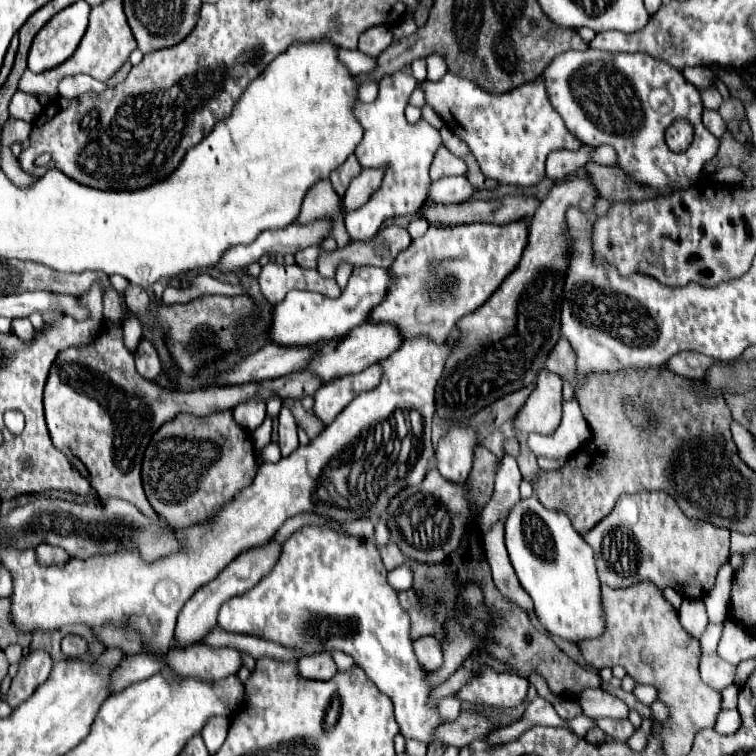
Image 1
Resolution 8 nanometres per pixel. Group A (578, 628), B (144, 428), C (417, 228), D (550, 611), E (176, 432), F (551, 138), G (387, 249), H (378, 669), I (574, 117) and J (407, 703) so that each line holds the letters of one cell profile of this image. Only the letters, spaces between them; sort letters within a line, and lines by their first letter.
A D
B
C
E
F
G
H J
I

